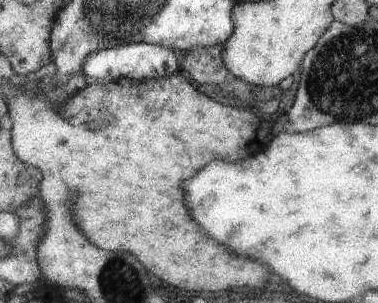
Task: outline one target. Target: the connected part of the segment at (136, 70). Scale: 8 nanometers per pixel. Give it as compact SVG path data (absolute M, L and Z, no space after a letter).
M134 42L94 52L87 58L83 73L91 80L102 82L111 82L120 78L133 81L161 78L180 71L181 57L182 55L173 49L158 44Z

